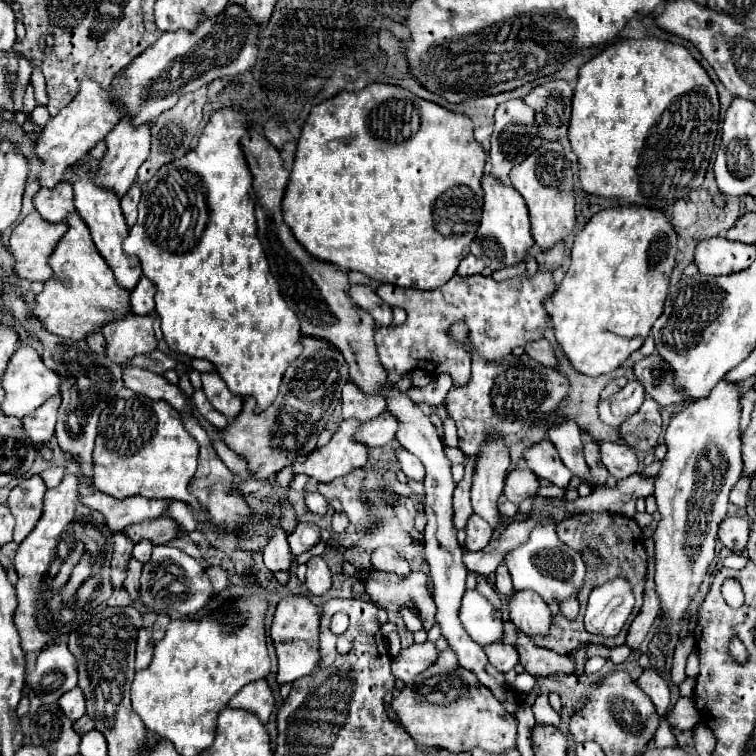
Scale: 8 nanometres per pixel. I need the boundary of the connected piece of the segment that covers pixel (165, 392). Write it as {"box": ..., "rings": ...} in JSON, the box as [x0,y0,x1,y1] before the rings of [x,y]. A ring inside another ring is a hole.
{"box":[122,365,192,413],"rings":[[[126,365],[124,373],[122,373],[122,381],[124,381],[124,387],[128,387],[140,395],[146,395],[154,401],[164,399],[166,403],[170,403],[180,413],[182,411],[192,413],[192,407],[188,405],[184,393],[176,385],[170,385],[162,375],[156,375],[148,369],[142,369],[142,367]]]}

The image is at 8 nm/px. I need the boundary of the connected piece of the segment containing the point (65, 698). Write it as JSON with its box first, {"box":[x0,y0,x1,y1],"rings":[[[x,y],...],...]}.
{"box":[58,687,86,721],"rings":[[[78,687],[66,691],[66,695],[62,695],[62,699],[58,699],[58,707],[64,711],[64,715],[70,719],[70,721],[76,721],[80,719],[86,709],[84,709],[84,695]]]}

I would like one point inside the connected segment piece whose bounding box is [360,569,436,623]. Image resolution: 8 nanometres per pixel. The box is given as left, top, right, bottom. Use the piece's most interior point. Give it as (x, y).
(390, 592)

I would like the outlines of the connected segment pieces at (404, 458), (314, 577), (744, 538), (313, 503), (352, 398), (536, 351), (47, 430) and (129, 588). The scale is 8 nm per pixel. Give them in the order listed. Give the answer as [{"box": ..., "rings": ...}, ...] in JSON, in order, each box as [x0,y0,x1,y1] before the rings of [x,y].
[{"box":[396,449,424,481],"rings":[[[396,449],[396,459],[398,459],[398,465],[400,465],[400,469],[404,471],[404,475],[408,479],[424,481],[424,467],[422,467],[422,463],[420,463],[418,457],[414,457],[406,449]]]},{"box":[306,557,332,595],"rings":[[[310,557],[306,563],[306,587],[312,595],[324,595],[332,587],[332,573],[322,557]]]},{"box":[718,517,750,551],"rings":[[[726,517],[718,525],[718,539],[730,549],[730,551],[742,551],[748,543],[748,529],[750,523],[740,517]]]},{"box":[304,491,330,515],"rings":[[[308,491],[306,497],[304,497],[304,501],[306,501],[306,507],[312,513],[318,513],[318,515],[326,515],[328,513],[330,505],[328,505],[328,501],[318,491]]]},{"box":[342,381,386,421],"rings":[[[352,381],[342,389],[342,415],[344,419],[370,421],[386,411],[386,401],[382,395],[370,395],[360,391]]]},{"box":[524,339,556,367],"rings":[[[538,339],[534,343],[526,343],[524,345],[524,353],[530,355],[534,361],[546,365],[546,367],[556,367],[554,351],[552,351],[552,347],[550,347],[550,343],[546,339]]]},{"box":[22,395,62,443],"rings":[[[58,395],[58,399],[50,399],[50,403],[44,403],[42,407],[38,407],[38,411],[32,411],[22,419],[26,433],[34,443],[44,443],[54,437],[54,425],[60,401],[62,397]]]},{"box":[124,559,142,603],"rings":[[[130,559],[130,569],[128,569],[128,577],[124,581],[124,588],[133,603],[140,596],[140,571],[142,571],[142,565],[136,559]]]}]

